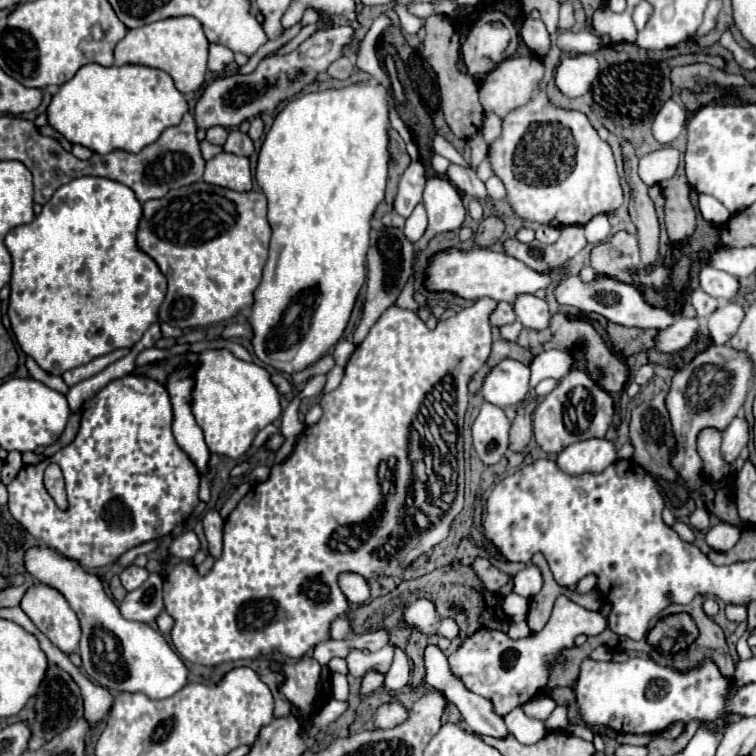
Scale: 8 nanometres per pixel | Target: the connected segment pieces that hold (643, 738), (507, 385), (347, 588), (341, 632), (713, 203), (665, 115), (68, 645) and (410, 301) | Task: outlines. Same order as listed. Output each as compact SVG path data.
M618 735L616 741L628 743L628 745L646 745L652 737L656 737L656 735Z
M504 359L496 365L482 385L482 395L488 403L498 407L518 405L530 391L530 369L514 359Z
M340 573L338 585L340 585L342 593L348 597L348 601L352 601L352 603L364 603L370 597L366 579L356 573Z
M336 617L330 625L330 639L350 639L352 631L344 617Z
M700 195L698 207L700 207L702 217L706 221L710 221L710 223L716 223L716 225L724 225L728 221L728 217L730 217L726 207L720 201L716 201L714 197L710 197L710 195Z
M668 99L664 103L664 107L658 111L656 119L654 119L652 135L662 145L668 145L680 135L684 125L686 125L686 111L684 111L684 107L680 107L672 99Z
M36 583L22 599L22 611L34 621L34 625L66 655L78 651L80 621L70 609L64 595L44 583Z
M410 279L406 285L402 288L402 291L396 300L396 305L405 309L410 309L412 311L418 311L419 305L414 301L414 279Z

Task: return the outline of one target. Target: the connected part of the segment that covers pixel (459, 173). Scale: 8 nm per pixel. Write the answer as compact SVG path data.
M450 165L448 169L448 179L466 195L474 199L488 199L486 185L478 179L478 175L470 167L460 167L460 165Z

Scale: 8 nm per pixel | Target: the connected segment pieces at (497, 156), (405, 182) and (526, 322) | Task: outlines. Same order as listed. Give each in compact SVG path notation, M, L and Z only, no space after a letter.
M544 87L536 89L526 105L512 109L512 113L502 119L500 137L490 145L488 157L494 175L506 187L506 199L512 211L522 221L552 225L558 229L568 225L586 225L592 217L618 209L624 201L624 191L610 145L598 137L584 113L554 107L548 101Z
M412 161L400 179L398 195L394 199L394 211L400 213L402 217L410 217L414 207L422 201L424 183L426 183L424 165L420 161Z
M520 295L514 303L514 311L516 311L518 321L528 329L542 331L550 325L552 313L548 309L548 303L534 295Z

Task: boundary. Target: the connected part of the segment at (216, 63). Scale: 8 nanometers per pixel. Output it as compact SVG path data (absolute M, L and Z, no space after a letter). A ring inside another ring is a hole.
M210 45L210 57L208 57L208 69L214 73L220 73L234 61L234 53L224 45Z

